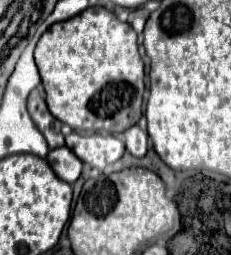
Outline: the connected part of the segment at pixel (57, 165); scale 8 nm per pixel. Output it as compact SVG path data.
M57 147L57 149L49 151L47 161L53 167L53 171L57 173L57 177L61 177L67 183L75 183L81 175L81 165L83 163L67 147Z

